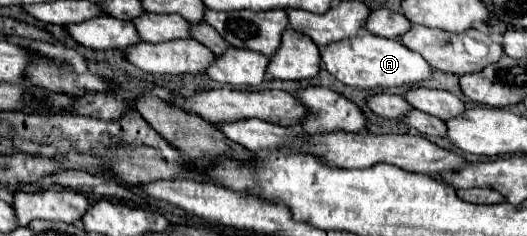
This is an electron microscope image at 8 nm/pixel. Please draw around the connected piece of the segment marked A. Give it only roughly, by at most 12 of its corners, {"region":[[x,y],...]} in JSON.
{"region":[[369,31],[321,49],[325,69],[365,91],[421,83],[435,69]]}

